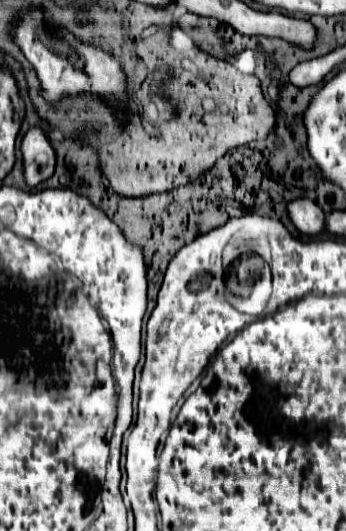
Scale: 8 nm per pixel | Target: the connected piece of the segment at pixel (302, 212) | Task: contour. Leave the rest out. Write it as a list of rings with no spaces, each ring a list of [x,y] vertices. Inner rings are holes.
[[[295,199],[287,203],[287,215],[297,227],[297,231],[305,235],[317,235],[323,231],[325,213],[311,199]]]

